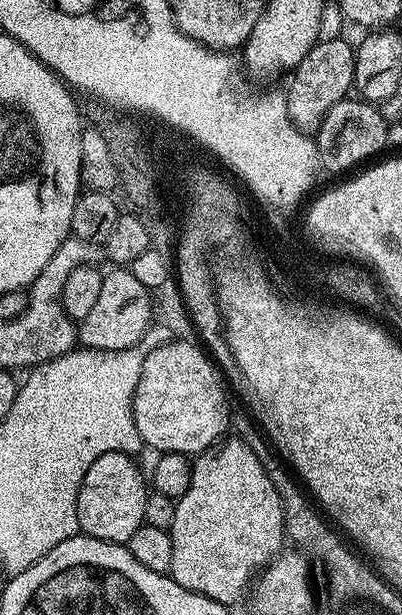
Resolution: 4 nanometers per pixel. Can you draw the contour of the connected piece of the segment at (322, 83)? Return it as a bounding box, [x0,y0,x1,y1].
[288,37,356,133]

